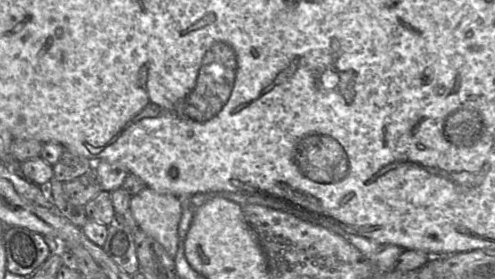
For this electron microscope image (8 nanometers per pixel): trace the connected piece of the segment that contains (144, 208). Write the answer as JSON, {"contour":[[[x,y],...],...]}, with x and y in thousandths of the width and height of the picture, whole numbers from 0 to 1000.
{"contour":[[[295,667],[265,706],[263,749],[279,817],[323,871],[341,918],[352,925],[360,889],[360,806],[368,767],[360,706],[319,692]]]}

